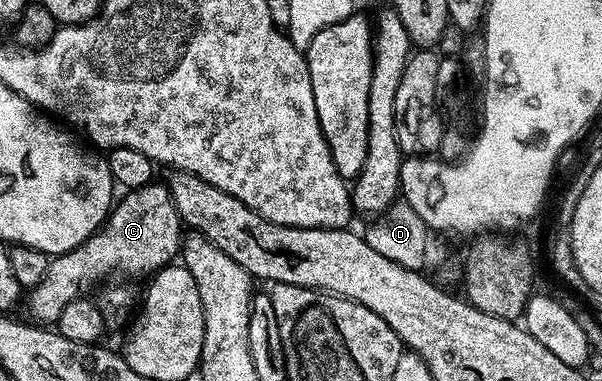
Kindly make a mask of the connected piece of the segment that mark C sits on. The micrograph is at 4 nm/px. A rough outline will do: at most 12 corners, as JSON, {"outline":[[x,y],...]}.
{"outline":[[166,183],[124,191],[98,232],[48,263],[32,321],[114,272],[147,278],[180,255]]}

